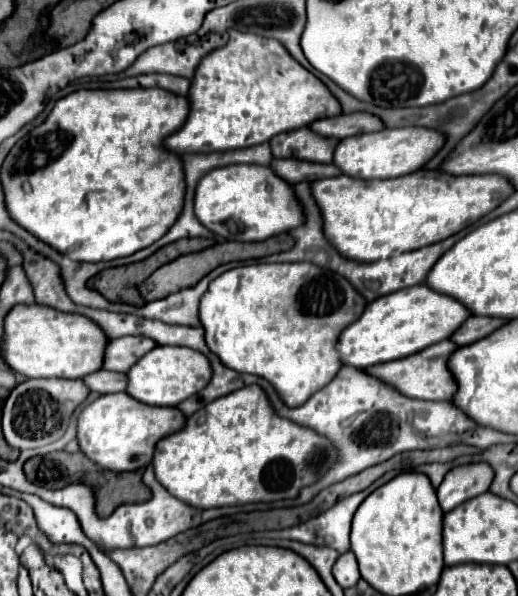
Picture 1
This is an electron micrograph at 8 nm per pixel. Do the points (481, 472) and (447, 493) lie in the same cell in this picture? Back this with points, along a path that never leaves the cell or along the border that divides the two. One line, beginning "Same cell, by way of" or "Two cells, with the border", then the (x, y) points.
Same cell, by way of (446, 489)

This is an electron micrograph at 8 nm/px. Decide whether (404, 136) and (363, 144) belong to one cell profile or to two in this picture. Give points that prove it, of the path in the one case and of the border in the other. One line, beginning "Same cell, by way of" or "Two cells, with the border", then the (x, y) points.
Same cell, by way of (383, 144)

